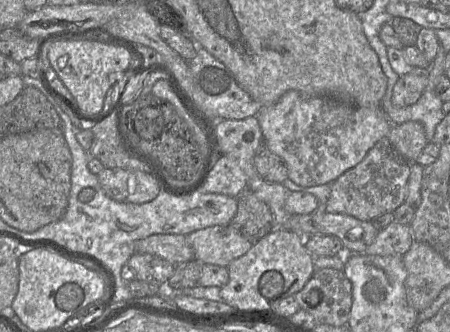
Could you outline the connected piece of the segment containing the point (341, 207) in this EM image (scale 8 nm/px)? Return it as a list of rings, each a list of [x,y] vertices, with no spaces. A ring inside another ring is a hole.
[[[388,137],[380,139],[355,167],[345,171],[331,184],[325,210],[373,221],[387,212],[394,212],[405,202],[412,162],[400,154]]]

